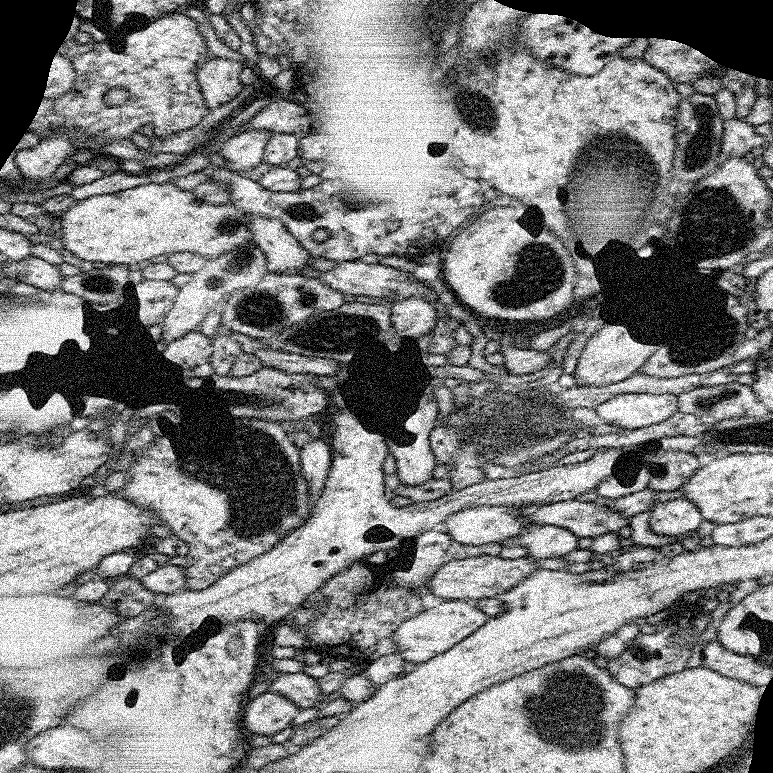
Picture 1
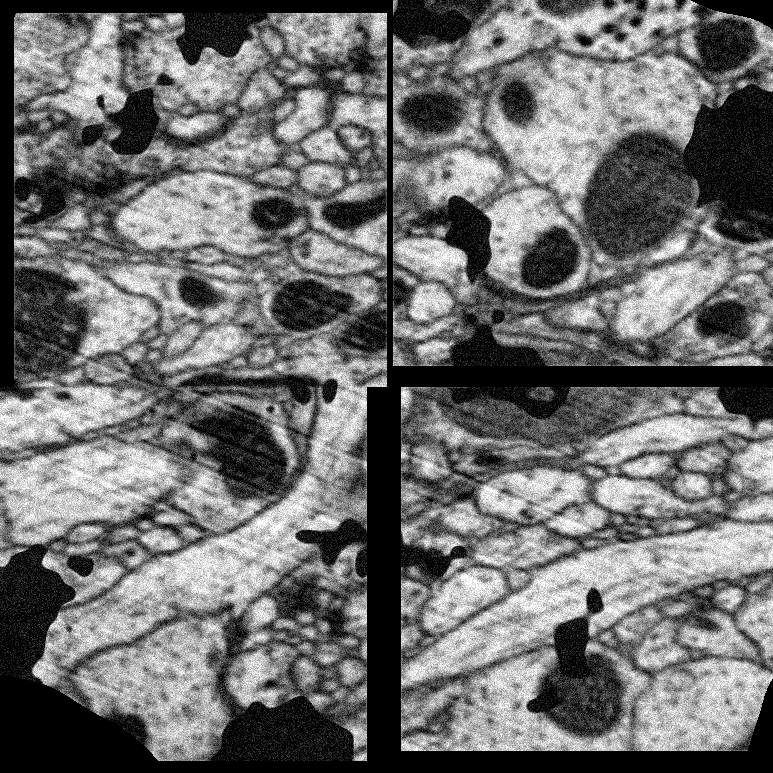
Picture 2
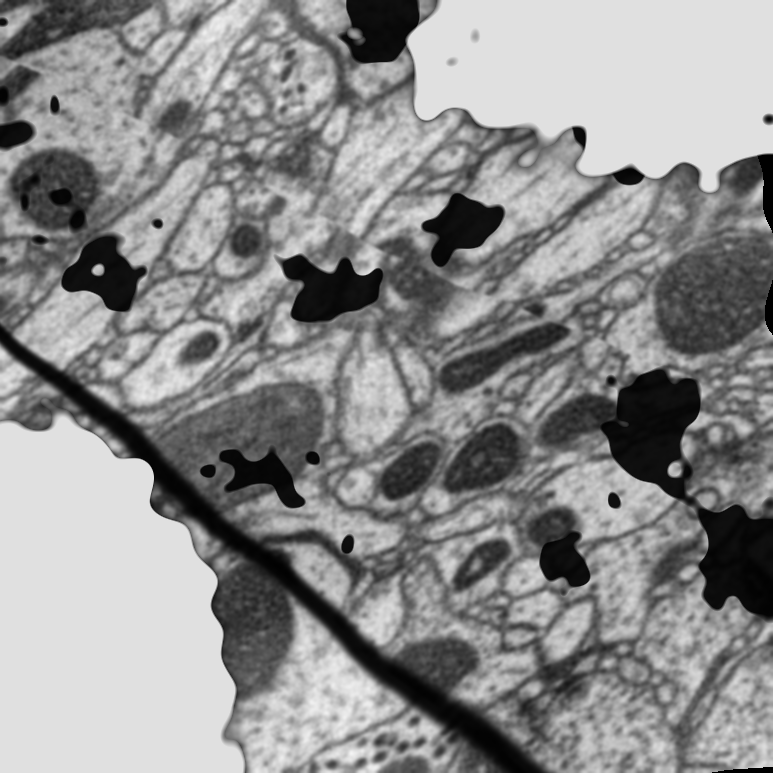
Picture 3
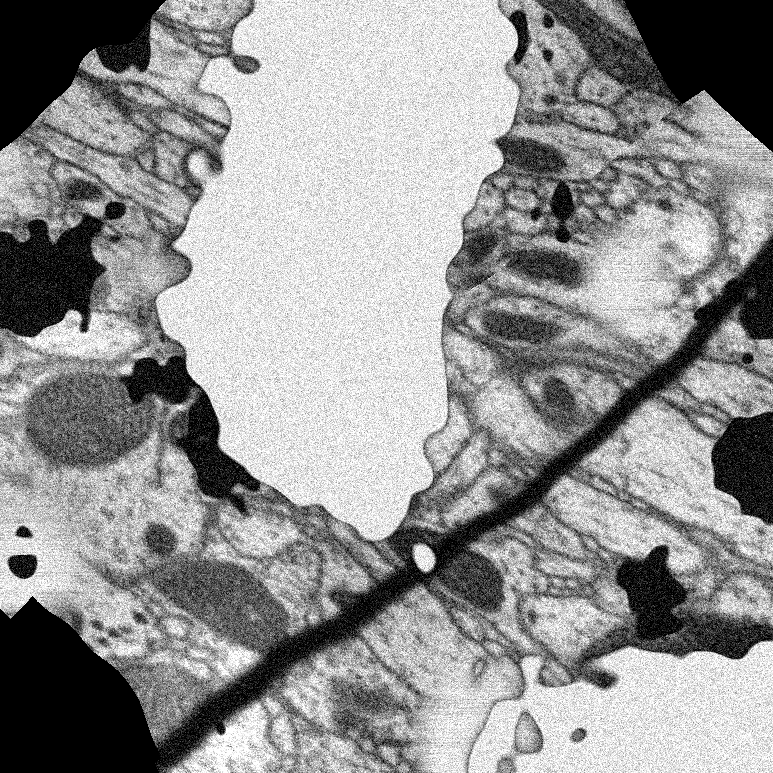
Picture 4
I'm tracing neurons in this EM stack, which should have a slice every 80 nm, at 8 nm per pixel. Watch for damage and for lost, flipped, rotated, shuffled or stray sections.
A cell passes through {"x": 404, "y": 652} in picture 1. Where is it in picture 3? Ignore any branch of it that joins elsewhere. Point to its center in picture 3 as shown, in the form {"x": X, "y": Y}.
{"x": 201, "y": 234}

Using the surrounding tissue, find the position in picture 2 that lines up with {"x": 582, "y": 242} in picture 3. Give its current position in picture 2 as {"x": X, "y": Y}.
{"x": 87, "y": 404}

